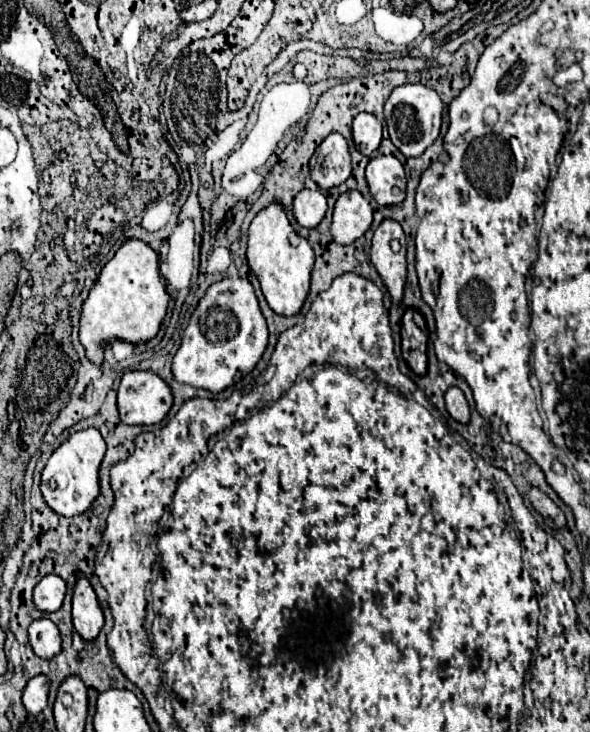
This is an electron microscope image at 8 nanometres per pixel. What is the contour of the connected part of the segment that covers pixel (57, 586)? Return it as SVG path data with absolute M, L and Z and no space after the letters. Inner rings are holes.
M45 575L33 591L35 605L45 613L53 613L53 611L61 609L65 591L67 591L67 585L59 575Z

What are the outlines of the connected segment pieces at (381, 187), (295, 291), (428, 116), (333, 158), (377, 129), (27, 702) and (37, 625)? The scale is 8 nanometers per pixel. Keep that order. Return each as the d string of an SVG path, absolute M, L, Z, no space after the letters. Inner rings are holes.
M377 155L369 161L367 171L365 171L369 191L373 199L387 207L387 205L397 205L403 203L405 199L405 171L403 165L397 157L393 155Z
M279 201L269 203L265 209L257 213L249 227L249 243L247 243L247 261L251 271L257 275L263 295L269 307L277 315L297 315L309 293L309 279L315 263L315 255L307 239L299 237L299 245L291 245L291 235L295 229L291 227L285 205Z
M405 83L395 87L385 103L385 121L389 127L389 137L405 157L419 157L429 145L433 145L441 131L441 115L441 97L421 83Z
M331 133L315 149L309 161L311 177L321 189L341 185L351 175L351 155L343 135Z
M359 113L353 119L353 141L357 149L371 157L373 151L379 149L381 145L381 123L375 119L371 113Z
M43 673L37 675L37 677L33 677L33 679L27 683L27 687L25 687L25 691L23 691L23 705L25 705L25 709L27 709L29 713L37 715L37 713L41 713L41 711L47 707L49 683L51 683L51 679L49 679L47 675L43 675Z
M47 617L37 619L29 625L29 643L35 655L43 659L53 659L61 653L61 633L57 625Z

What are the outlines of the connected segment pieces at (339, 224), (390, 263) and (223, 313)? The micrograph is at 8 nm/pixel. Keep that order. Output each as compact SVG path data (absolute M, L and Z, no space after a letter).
M357 189L347 191L335 203L331 235L337 243L349 245L371 227L371 221L373 209L369 201Z
M385 219L375 235L371 245L371 263L377 269L377 273L383 279L383 285L387 287L391 295L393 307L397 307L403 299L403 287L407 277L407 261L405 261L405 247L401 247L399 253L391 249L391 241L405 241L405 233L397 221Z
M221 279L207 289L191 315L183 343L173 357L173 375L181 383L221 393L255 369L267 349L267 339L267 323L249 279Z

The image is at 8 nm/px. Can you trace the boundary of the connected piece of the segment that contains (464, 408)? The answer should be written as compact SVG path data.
M451 387L447 393L445 393L445 405L447 405L447 411L449 415L467 425L469 423L469 405L467 405L467 399L463 395L463 391L459 387Z

